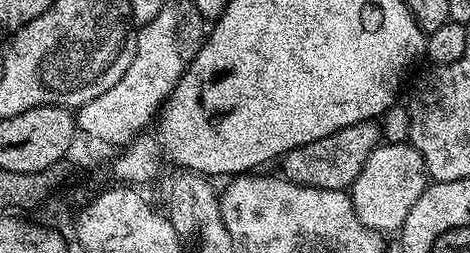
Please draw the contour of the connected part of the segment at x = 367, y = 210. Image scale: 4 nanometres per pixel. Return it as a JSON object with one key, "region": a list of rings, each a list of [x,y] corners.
{"region":[[[382,143],[368,156],[349,193],[359,220],[369,229],[385,234],[387,230],[395,232],[400,229],[411,206],[418,201],[428,185],[429,175],[422,155],[411,144]]]}

